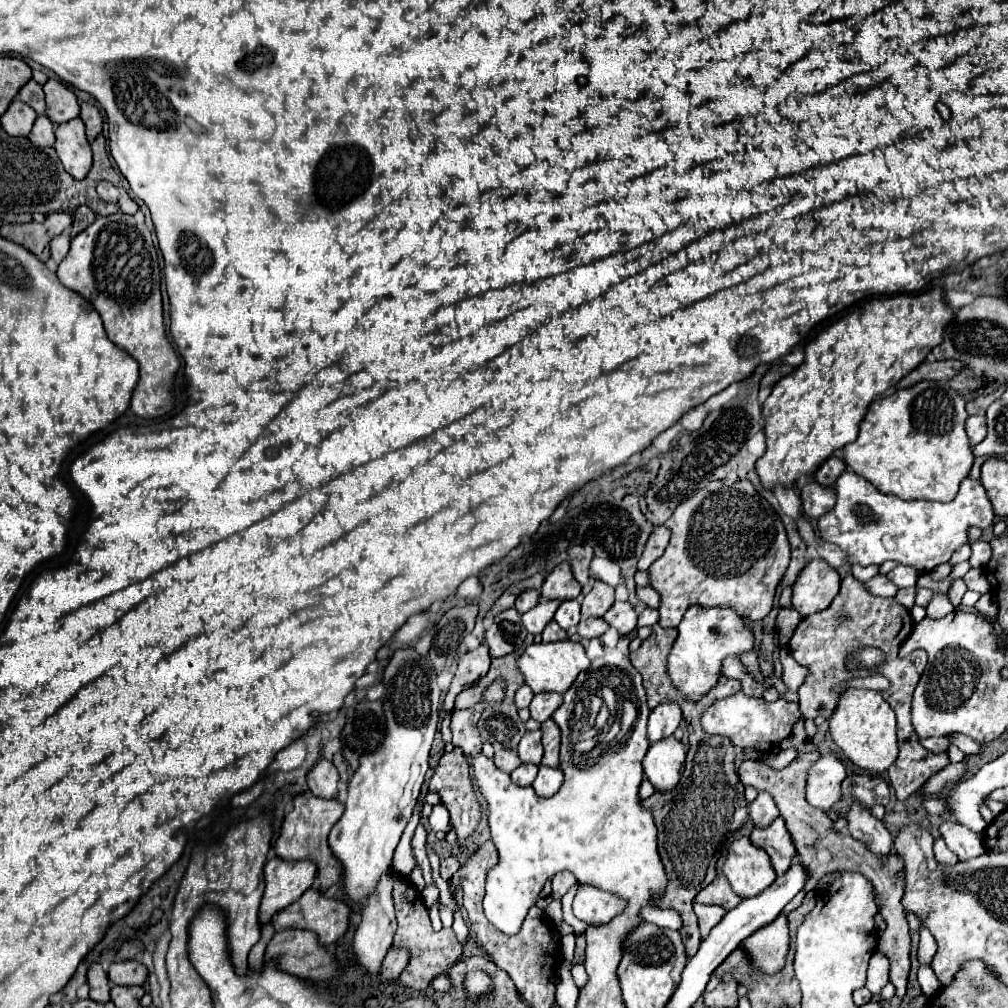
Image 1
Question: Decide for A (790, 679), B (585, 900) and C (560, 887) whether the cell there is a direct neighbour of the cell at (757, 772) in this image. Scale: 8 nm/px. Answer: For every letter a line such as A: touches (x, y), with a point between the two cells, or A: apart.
A: apart
B: apart
C: apart

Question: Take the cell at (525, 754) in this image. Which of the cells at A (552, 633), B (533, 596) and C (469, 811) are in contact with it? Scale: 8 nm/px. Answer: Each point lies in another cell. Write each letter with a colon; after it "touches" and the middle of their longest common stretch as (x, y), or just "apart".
A: apart
B: apart
C: apart

